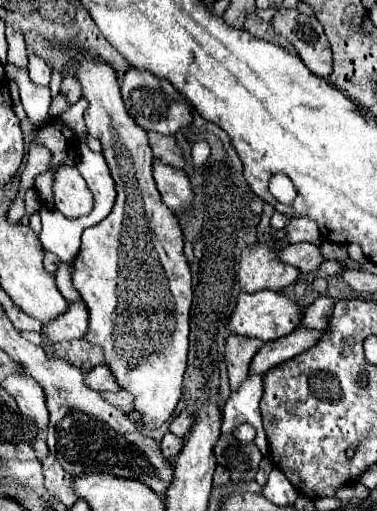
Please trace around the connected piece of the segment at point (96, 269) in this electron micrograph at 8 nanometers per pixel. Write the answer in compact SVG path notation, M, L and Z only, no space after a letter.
M78 50L74 64L74 76L82 86L82 98L88 100L84 122L88 134L102 142L102 154L116 182L118 198L106 220L84 230L80 254L74 260L72 282L88 308L88 330L84 338L102 348L104 362L112 370L118 386L134 396L134 412L140 414L140 422L146 428L158 428L172 418L176 404L182 398L182 374L186 370L188 356L188 318L192 306L192 282L186 256L182 252L184 238L176 216L160 200L152 178L152 150L148 146L148 134L126 112L116 70L102 58L90 56L86 50Z

